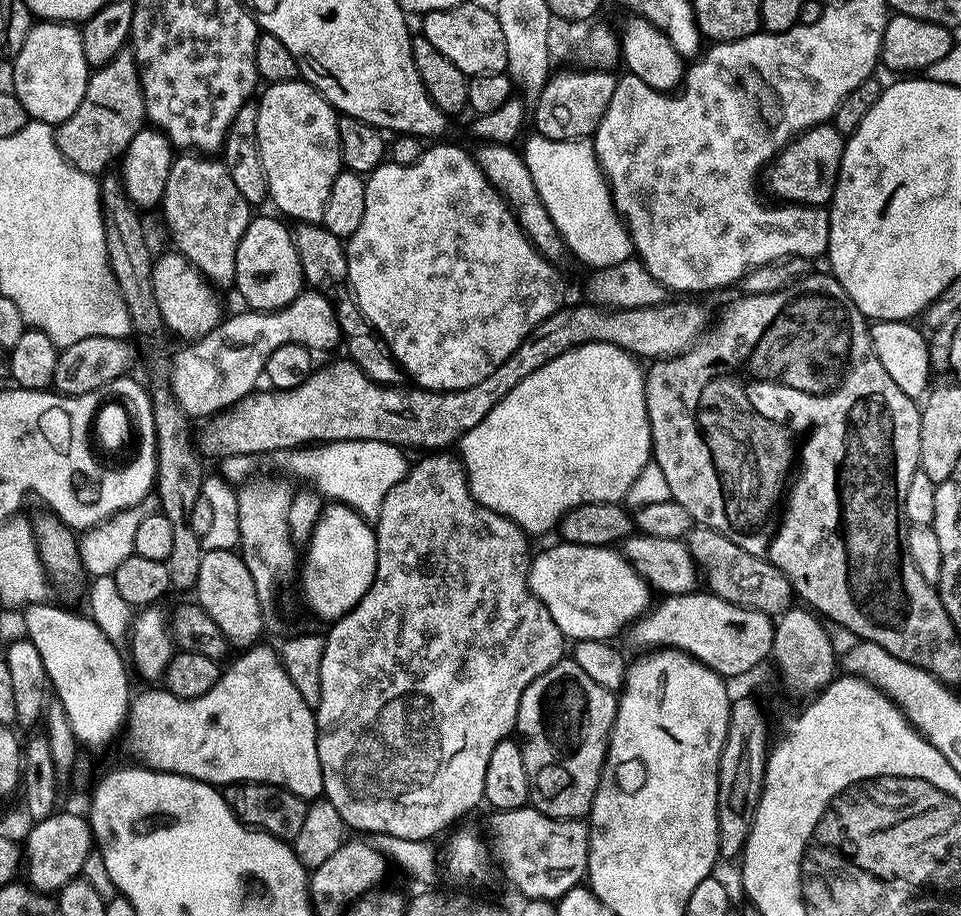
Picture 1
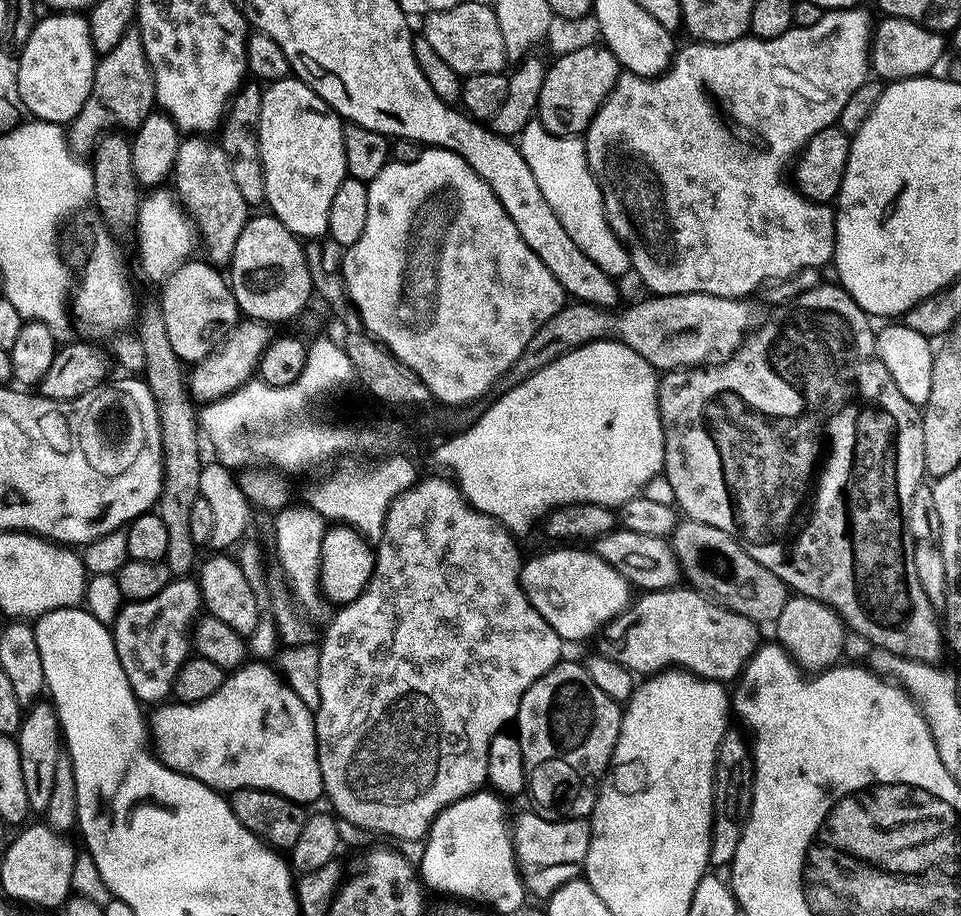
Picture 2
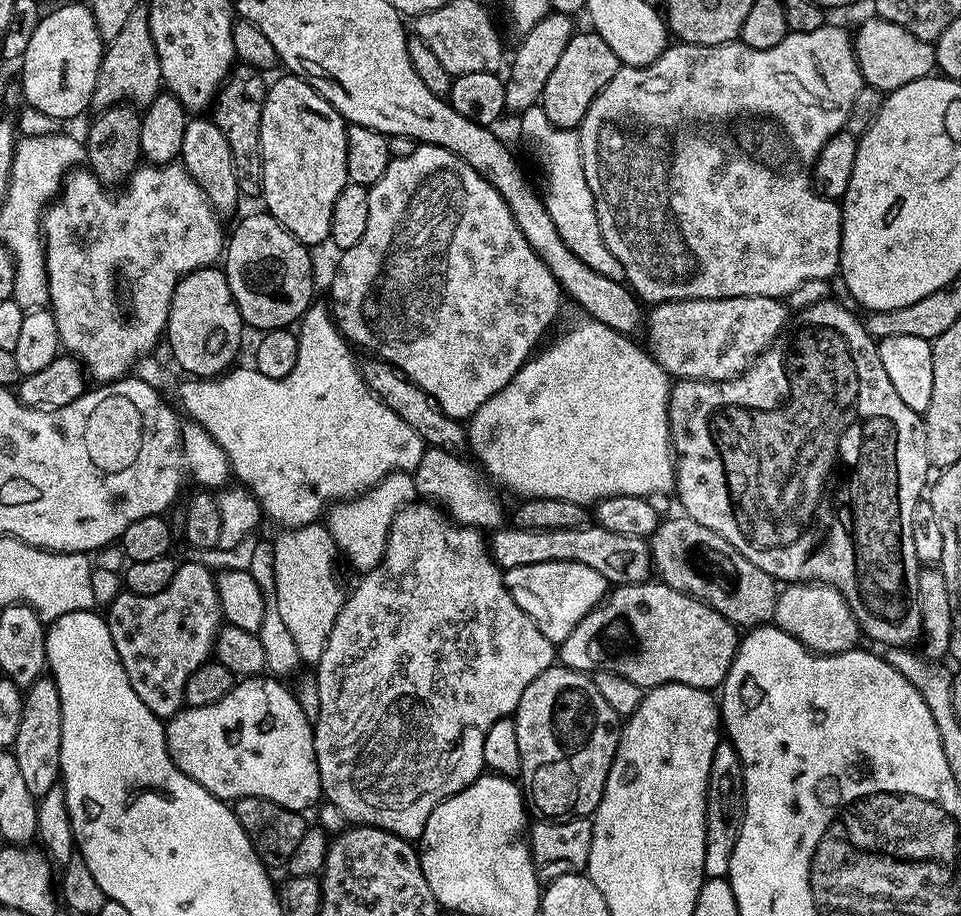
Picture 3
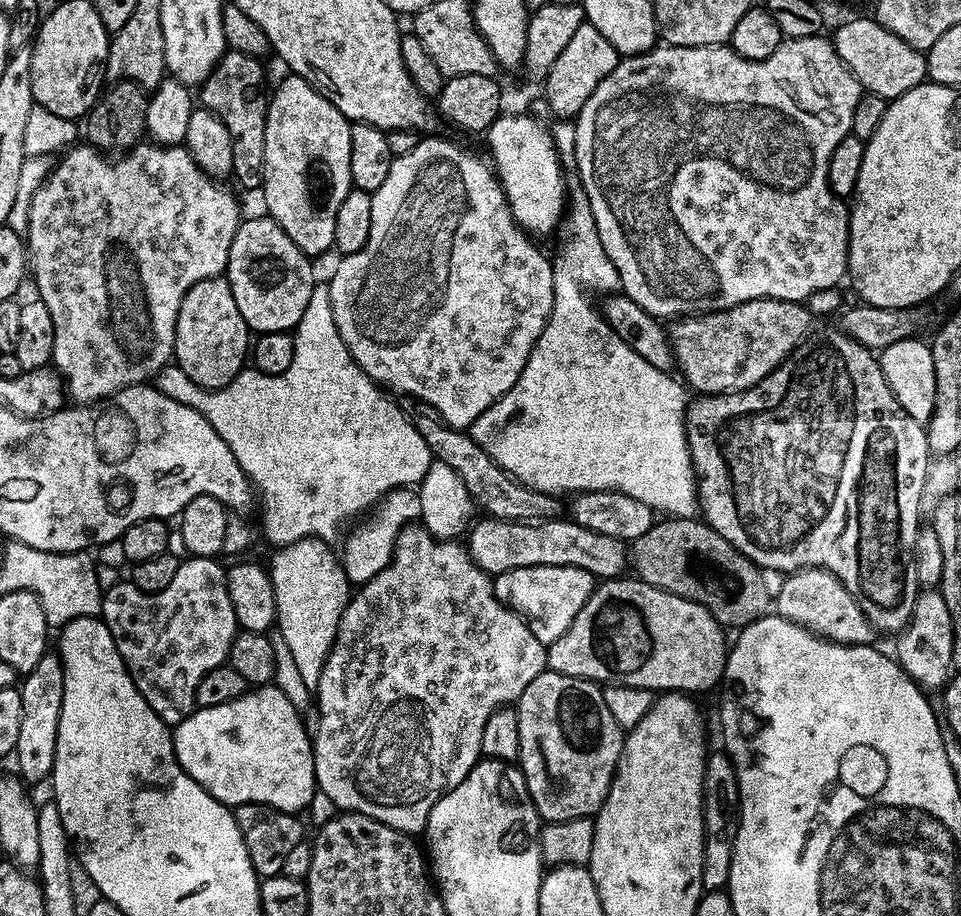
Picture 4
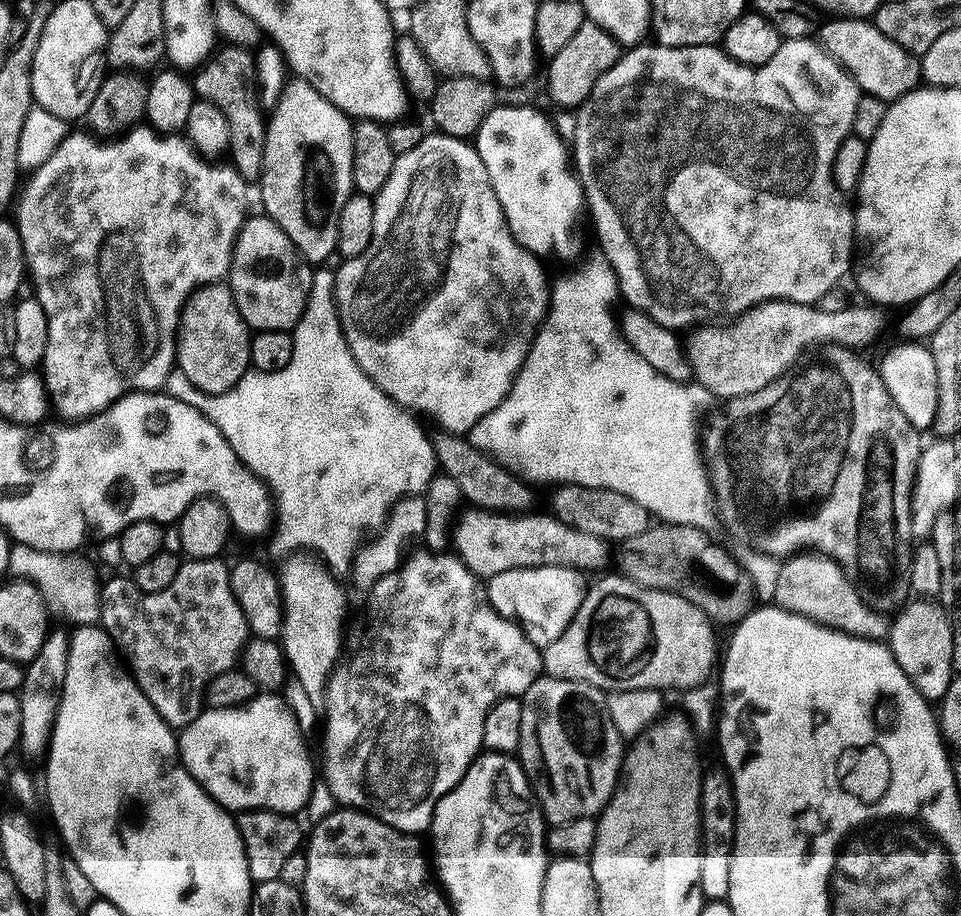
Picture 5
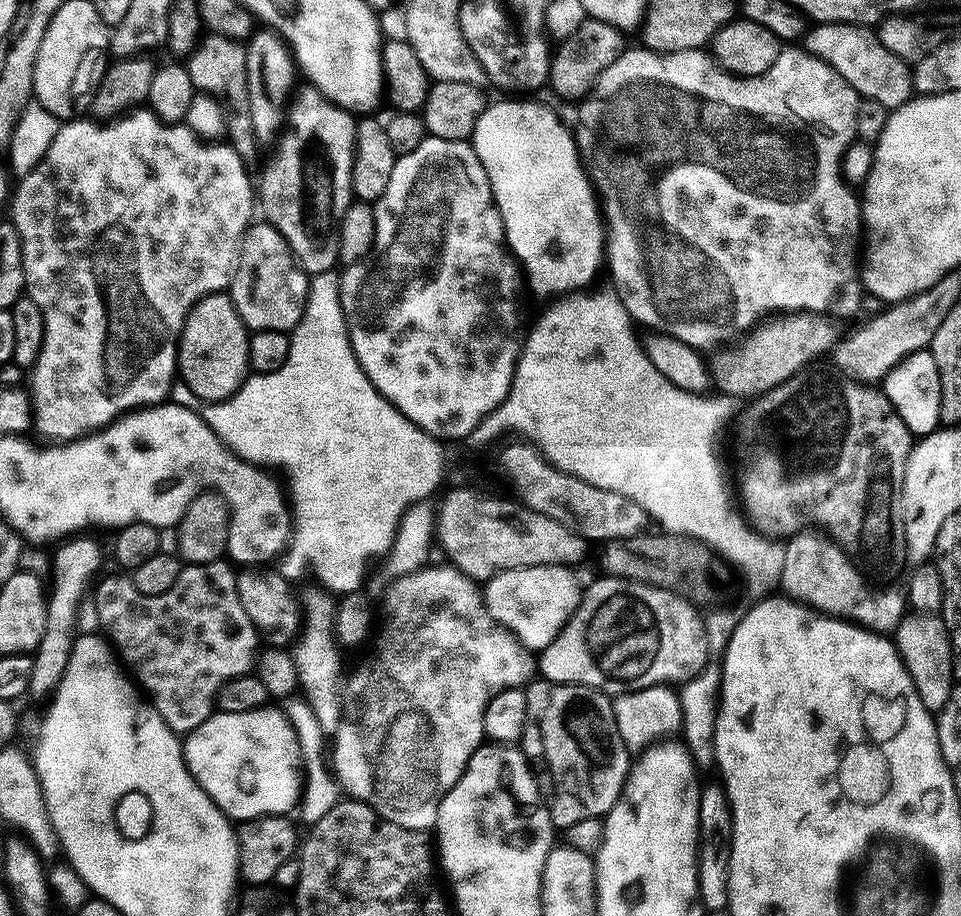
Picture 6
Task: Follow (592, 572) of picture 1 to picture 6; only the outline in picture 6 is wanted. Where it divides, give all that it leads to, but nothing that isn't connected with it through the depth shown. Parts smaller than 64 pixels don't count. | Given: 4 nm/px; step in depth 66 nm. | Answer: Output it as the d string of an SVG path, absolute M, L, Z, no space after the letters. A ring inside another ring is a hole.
M530 566L522 570L498 572L482 588L484 609L501 628L507 629L529 650L542 650L554 642L564 624L580 605L582 584L576 581L571 567Z

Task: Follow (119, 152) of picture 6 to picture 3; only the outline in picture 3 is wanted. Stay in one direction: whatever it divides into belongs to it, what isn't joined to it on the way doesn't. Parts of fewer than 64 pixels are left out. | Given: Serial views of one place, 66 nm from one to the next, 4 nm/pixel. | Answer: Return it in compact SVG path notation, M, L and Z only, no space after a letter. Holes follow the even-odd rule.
M176 162L170 164L145 163L143 166L136 168L132 175L128 177L123 187L121 187L119 190L112 191L109 191L105 185L101 184L99 178L97 178L97 176L90 170L73 170L69 172L67 176L65 176L64 182L60 186L58 195L51 201L51 203L47 205L47 207L45 207L44 215L42 217L42 255L44 257L44 276L46 277L46 300L49 300L47 303L50 305L50 310L54 314L54 322L58 322L58 338L60 339L63 351L67 353L67 355L76 357L76 359L83 364L85 373L87 373L91 379L92 376L94 379L96 379L93 381L99 382L100 384L111 384L117 380L125 379L125 377L127 377L129 373L135 369L136 361L143 356L149 355L149 353L153 351L152 347L154 347L159 340L161 343L162 337L165 335L168 327L168 311L170 310L170 302L172 301L172 295L178 286L178 282L186 274L190 274L199 268L211 268L217 263L217 261L221 259L222 253L226 247L226 228L224 232L224 228L222 225L220 225L220 223L222 223L221 217L215 212L214 209L212 209L212 203L208 201L206 194L198 186L198 182L194 182L194 178L190 178L188 171Z

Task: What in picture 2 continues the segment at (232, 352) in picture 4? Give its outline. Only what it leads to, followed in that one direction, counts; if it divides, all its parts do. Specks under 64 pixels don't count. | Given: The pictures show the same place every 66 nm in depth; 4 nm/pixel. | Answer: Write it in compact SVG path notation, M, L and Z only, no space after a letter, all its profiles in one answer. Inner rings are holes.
M196 259L185 260L165 276L159 285L158 297L162 322L166 322L166 338L170 338L170 346L174 346L177 358L188 366L194 366L215 352L220 341L236 327L242 316L225 273L207 259Z

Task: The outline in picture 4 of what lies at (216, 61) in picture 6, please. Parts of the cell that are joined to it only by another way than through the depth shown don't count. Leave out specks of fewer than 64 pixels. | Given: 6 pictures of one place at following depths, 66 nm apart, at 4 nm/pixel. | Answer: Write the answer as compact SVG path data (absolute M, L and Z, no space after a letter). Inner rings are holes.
M231 50L225 51L224 57L216 63L214 70L199 85L198 100L205 108L209 108L218 118L222 118L222 126L230 134L230 150L234 150L232 176L244 188L259 189L264 183L264 159L266 158L266 114L269 97L264 96L264 68L257 57Z

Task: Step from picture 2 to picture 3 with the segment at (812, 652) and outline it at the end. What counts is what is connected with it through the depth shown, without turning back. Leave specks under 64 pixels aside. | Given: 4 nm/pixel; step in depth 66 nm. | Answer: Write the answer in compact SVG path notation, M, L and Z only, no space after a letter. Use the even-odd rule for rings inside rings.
M792 582L779 589L772 615L776 627L786 630L812 652L848 652L862 640L860 623L854 618L846 598L829 584Z

